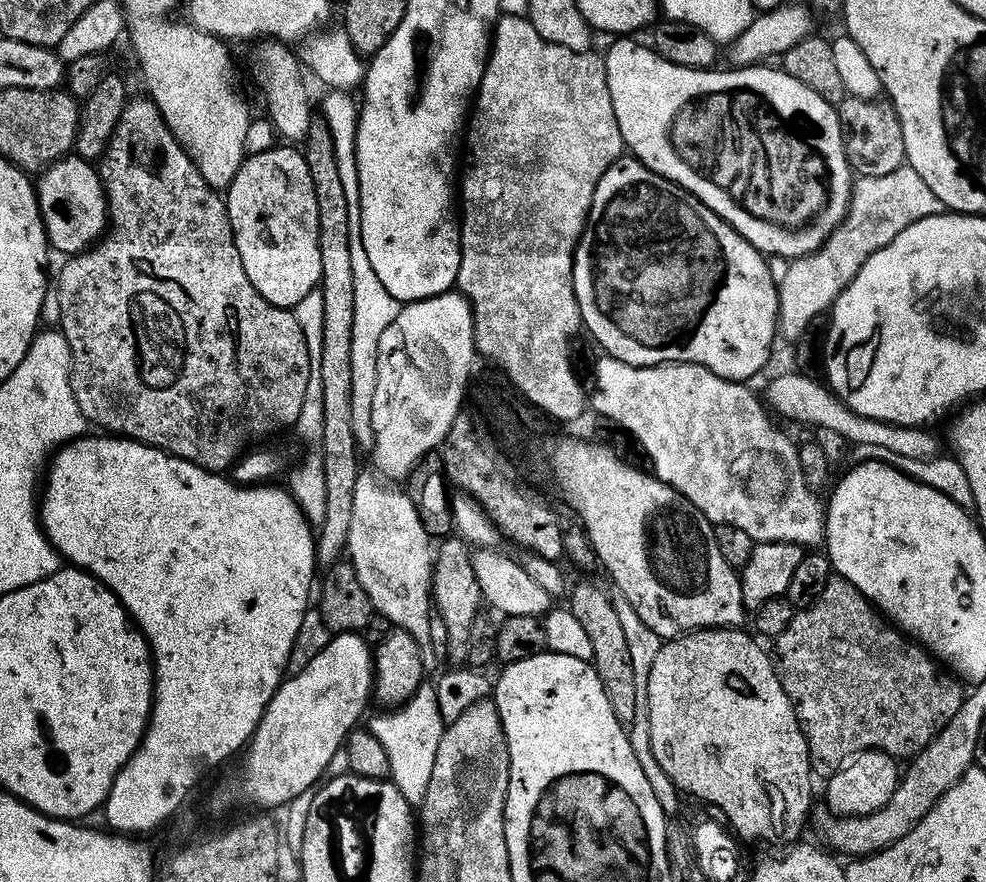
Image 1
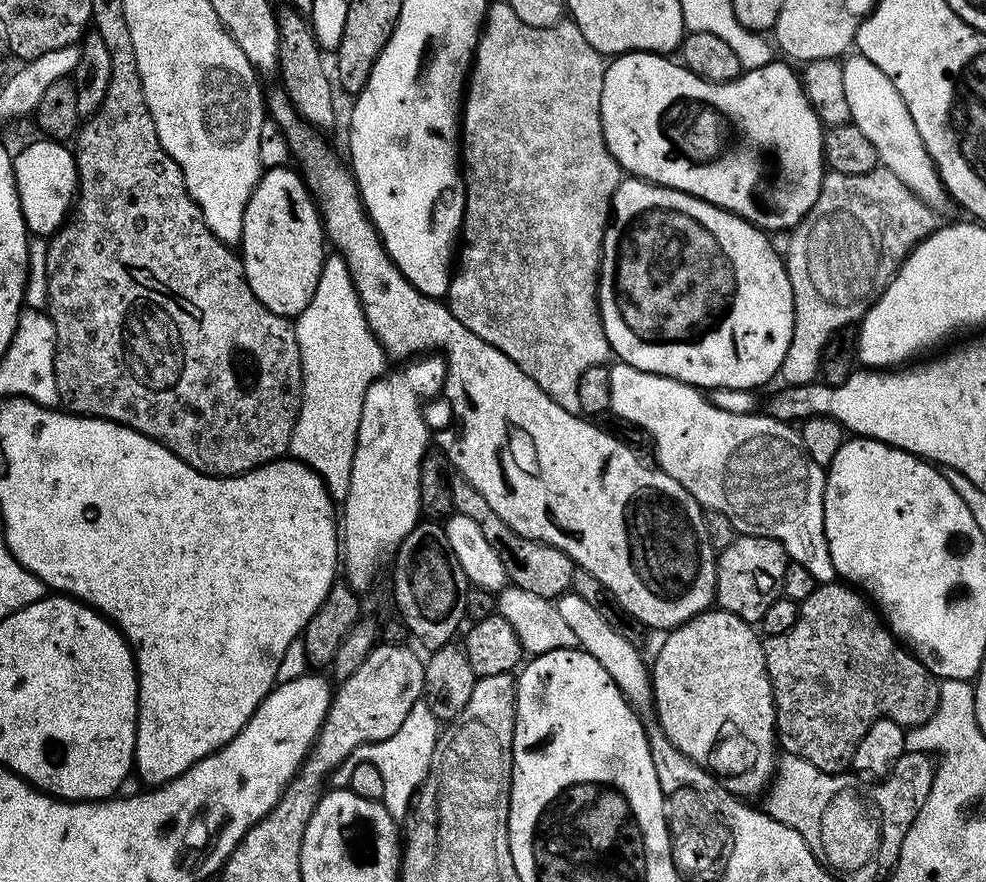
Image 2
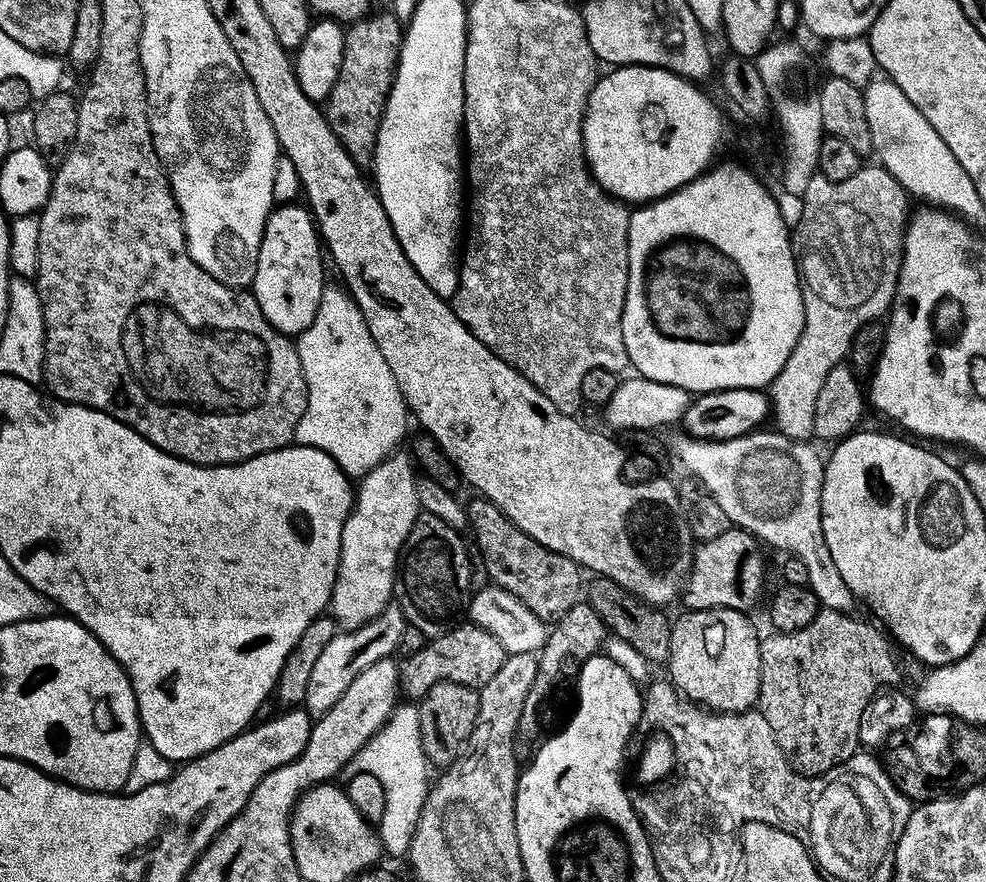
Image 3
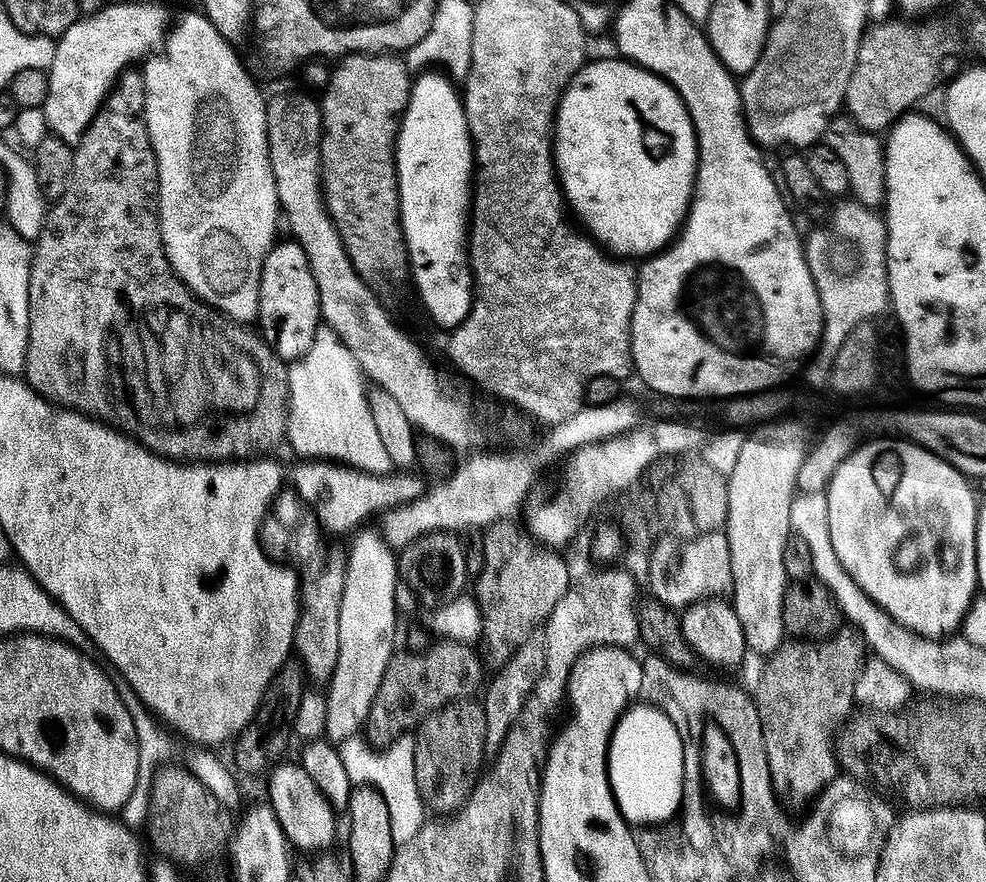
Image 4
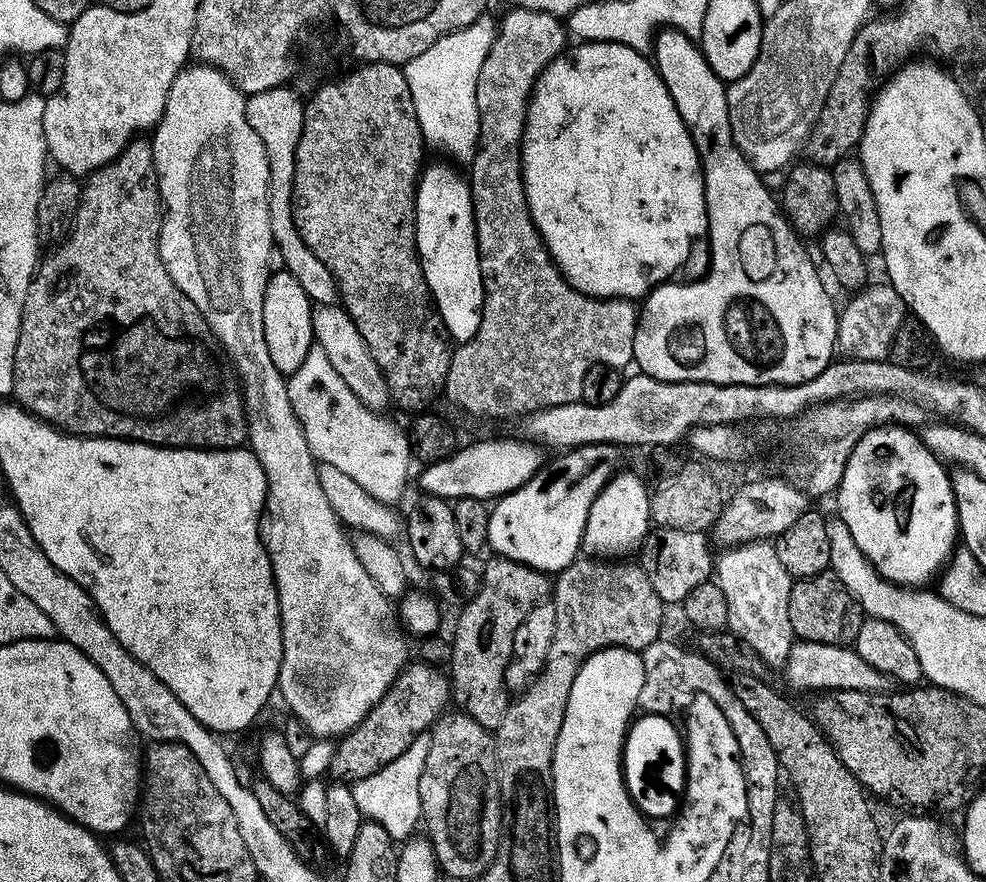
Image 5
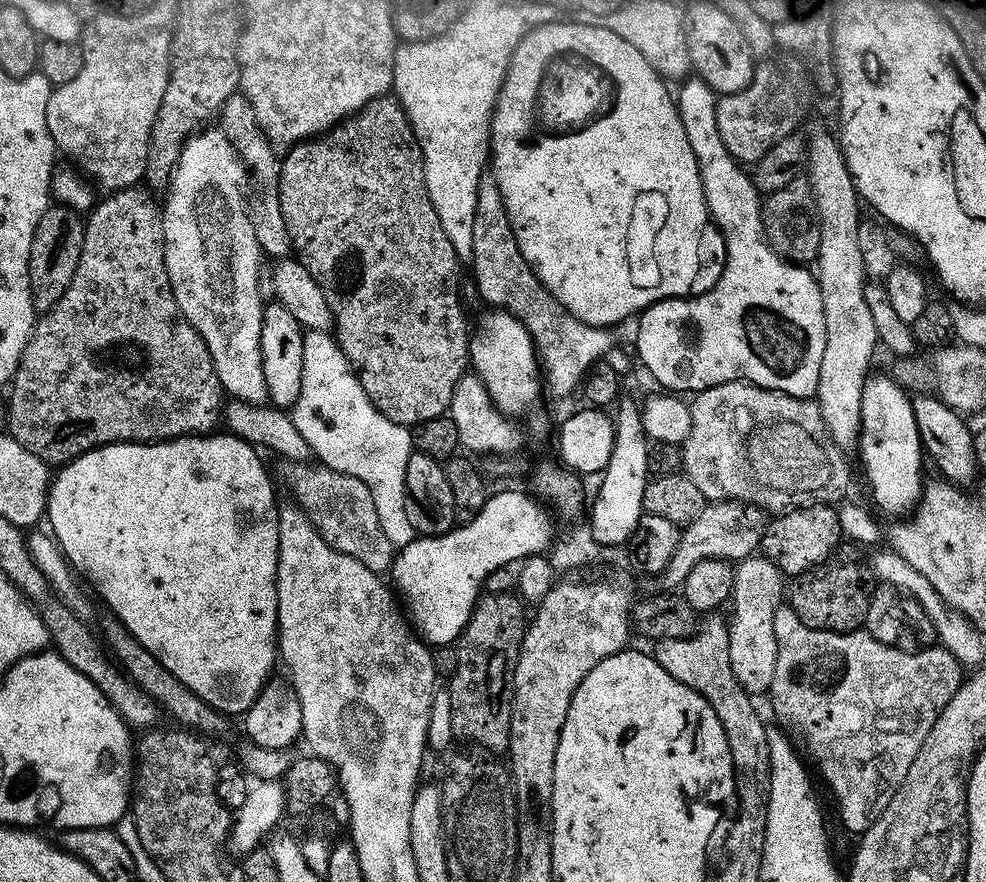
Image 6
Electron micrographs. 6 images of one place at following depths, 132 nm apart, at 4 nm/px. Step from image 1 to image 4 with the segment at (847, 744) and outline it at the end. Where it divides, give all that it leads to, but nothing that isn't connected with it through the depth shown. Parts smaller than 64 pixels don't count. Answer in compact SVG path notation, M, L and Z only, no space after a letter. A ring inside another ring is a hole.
M844 626L839 632L835 632L832 636L825 636L823 640L796 638L791 642L785 642L780 645L777 652L763 661L764 669L756 680L754 699L758 718L762 722L762 742L766 746L772 788L776 791L780 803L789 809L815 801L816 797L837 779L834 729L845 718L853 715L852 695L860 666L865 659L866 645L860 639L860 633Z

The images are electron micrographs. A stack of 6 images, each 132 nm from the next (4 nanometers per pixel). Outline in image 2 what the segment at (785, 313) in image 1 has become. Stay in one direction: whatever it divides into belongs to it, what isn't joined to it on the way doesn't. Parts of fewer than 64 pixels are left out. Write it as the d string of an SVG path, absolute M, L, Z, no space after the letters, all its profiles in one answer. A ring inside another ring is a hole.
M877 166L866 174L825 171L818 202L814 202L803 222L791 229L789 236L792 237L788 240L788 252L784 256L794 294L794 334L779 371L779 375L784 376L785 385L811 384L817 379L822 353L830 344L828 339L839 328L852 323L855 325L864 319L869 302L875 300L895 278L900 263L908 257L913 246L936 231L936 218L933 208L922 202L913 190L886 168Z

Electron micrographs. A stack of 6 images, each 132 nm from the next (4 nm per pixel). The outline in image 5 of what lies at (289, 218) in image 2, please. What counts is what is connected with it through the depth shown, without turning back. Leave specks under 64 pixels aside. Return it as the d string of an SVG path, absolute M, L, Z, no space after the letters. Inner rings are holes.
M287 270L273 271L268 278L266 294L262 302L262 330L266 334L266 350L270 350L270 362L278 366L285 378L299 370L306 362L306 354L312 347L312 299L302 290L298 278Z

